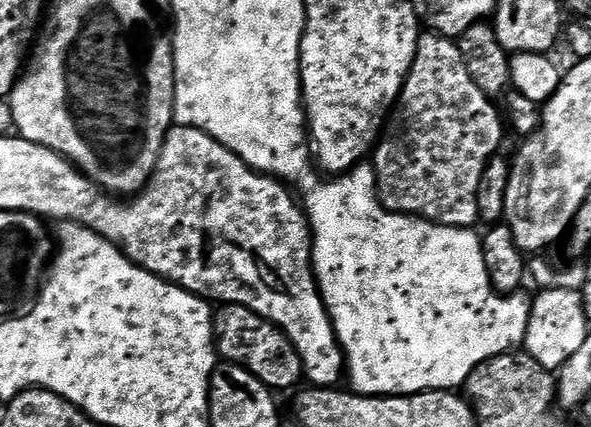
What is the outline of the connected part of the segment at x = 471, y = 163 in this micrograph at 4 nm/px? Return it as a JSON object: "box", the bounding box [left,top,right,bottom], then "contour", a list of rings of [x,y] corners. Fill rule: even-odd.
{"box":[370,32,505,229],"contour":[[[425,32],[416,48],[414,63],[410,67],[407,79],[404,80],[400,97],[392,106],[380,139],[370,157],[370,164],[376,170],[376,196],[379,197],[380,202],[392,213],[407,213],[410,217],[423,217],[424,220],[432,221],[436,225],[449,225],[459,229],[475,226],[478,221],[478,183],[482,179],[482,171],[489,159],[501,152],[500,144],[504,141],[505,122],[502,120],[501,110],[499,113],[492,105],[495,105],[493,98],[487,97],[478,87],[478,83],[474,83],[474,79],[470,79],[470,71],[466,71],[466,63],[462,63],[462,51],[459,44],[455,40],[441,37],[439,33]]]}

